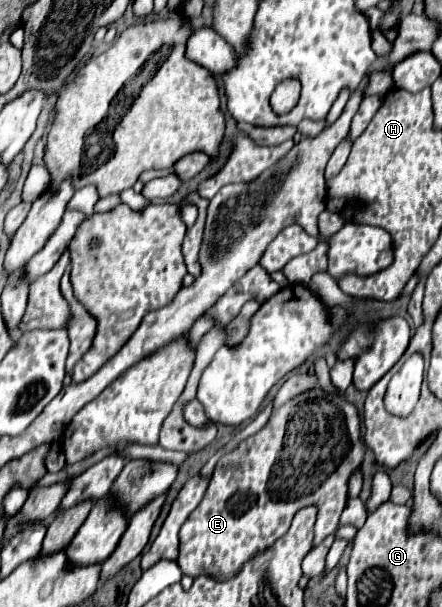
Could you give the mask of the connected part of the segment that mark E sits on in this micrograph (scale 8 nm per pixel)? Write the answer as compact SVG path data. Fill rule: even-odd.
M311 389L297 395L293 401L277 409L257 435L245 439L233 453L225 455L215 465L203 501L181 527L177 565L189 577L215 575L223 581L231 579L245 561L283 537L287 527L291 527L295 513L307 505L315 505L319 509L313 539L313 547L317 547L325 541L325 537L337 531L339 517L347 505L347 479L363 463L363 455L365 443L359 435L359 415L357 409L345 401L345 397L331 395L321 389Z

